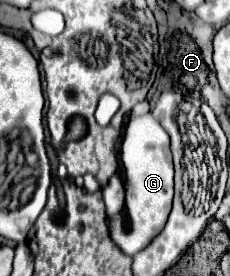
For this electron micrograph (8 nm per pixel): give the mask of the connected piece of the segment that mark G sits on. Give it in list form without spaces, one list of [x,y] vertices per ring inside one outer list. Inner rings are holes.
[[[152,114],[132,118],[126,124],[122,146],[120,146],[120,160],[124,166],[126,212],[128,212],[129,228],[132,234],[128,234],[128,226],[124,224],[124,218],[116,214],[110,218],[110,236],[122,252],[133,256],[152,242],[156,234],[162,232],[168,220],[168,214],[172,208],[172,196],[174,196],[174,166],[172,166],[172,154],[170,154],[170,138]]]

